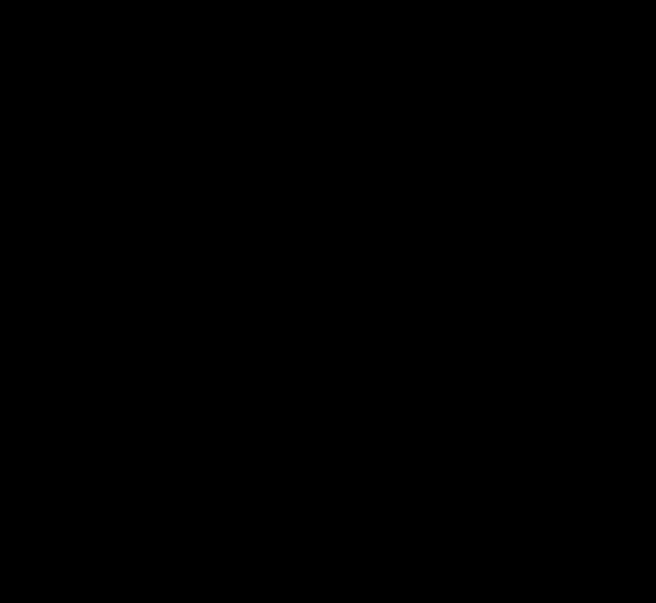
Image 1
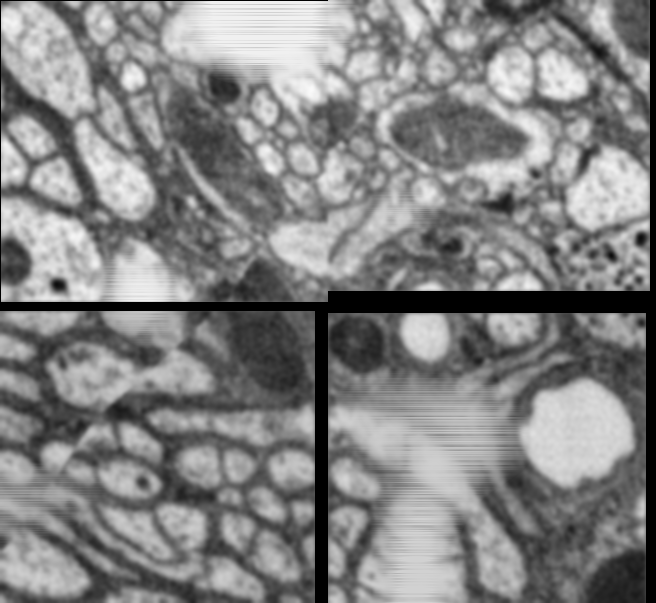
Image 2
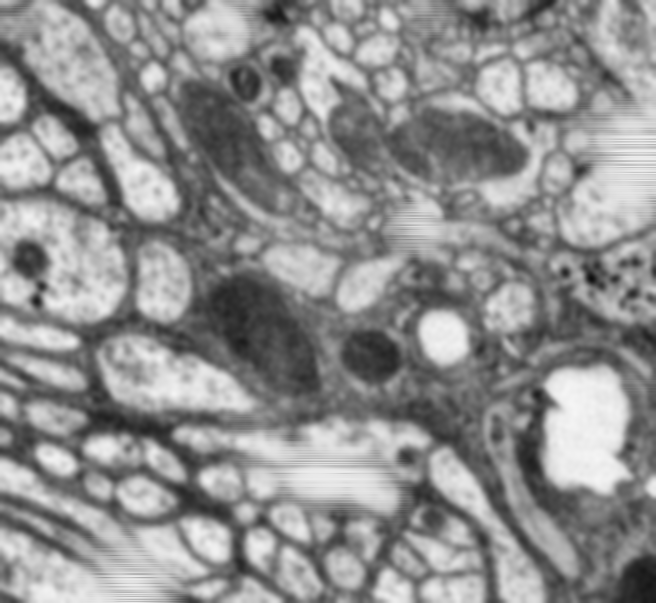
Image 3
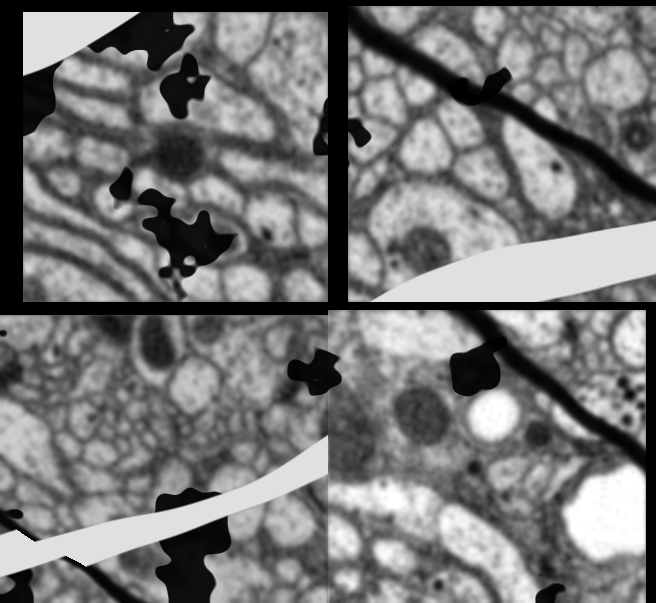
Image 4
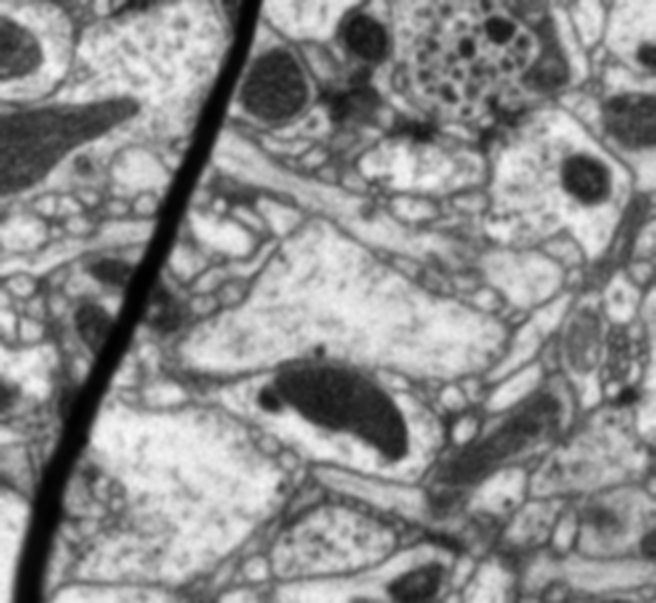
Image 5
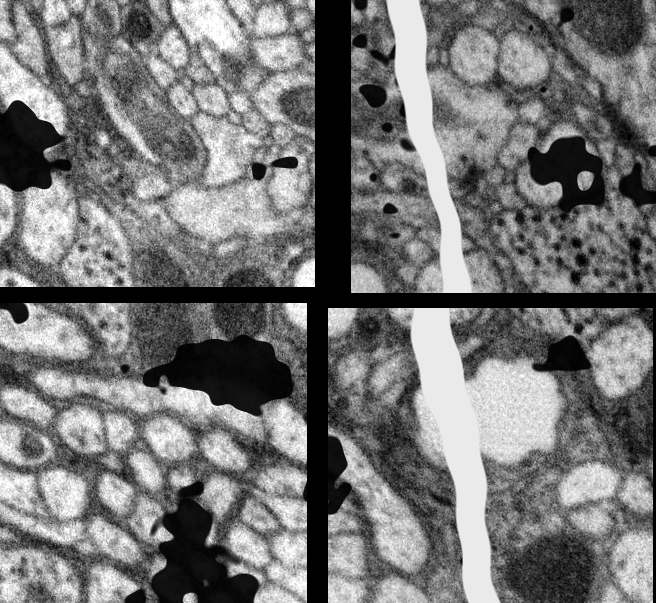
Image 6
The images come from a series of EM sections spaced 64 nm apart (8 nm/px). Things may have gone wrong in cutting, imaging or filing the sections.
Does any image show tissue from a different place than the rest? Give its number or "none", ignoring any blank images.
5

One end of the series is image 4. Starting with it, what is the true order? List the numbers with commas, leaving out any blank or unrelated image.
4, 6, 2, 3

